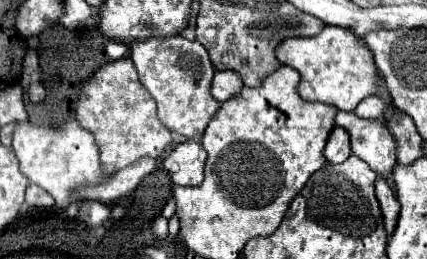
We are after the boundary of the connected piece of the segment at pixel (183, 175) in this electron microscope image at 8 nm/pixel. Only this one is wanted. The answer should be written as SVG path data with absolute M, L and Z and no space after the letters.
M197 140L181 142L163 162L173 184L177 186L199 186L203 182L207 152Z

